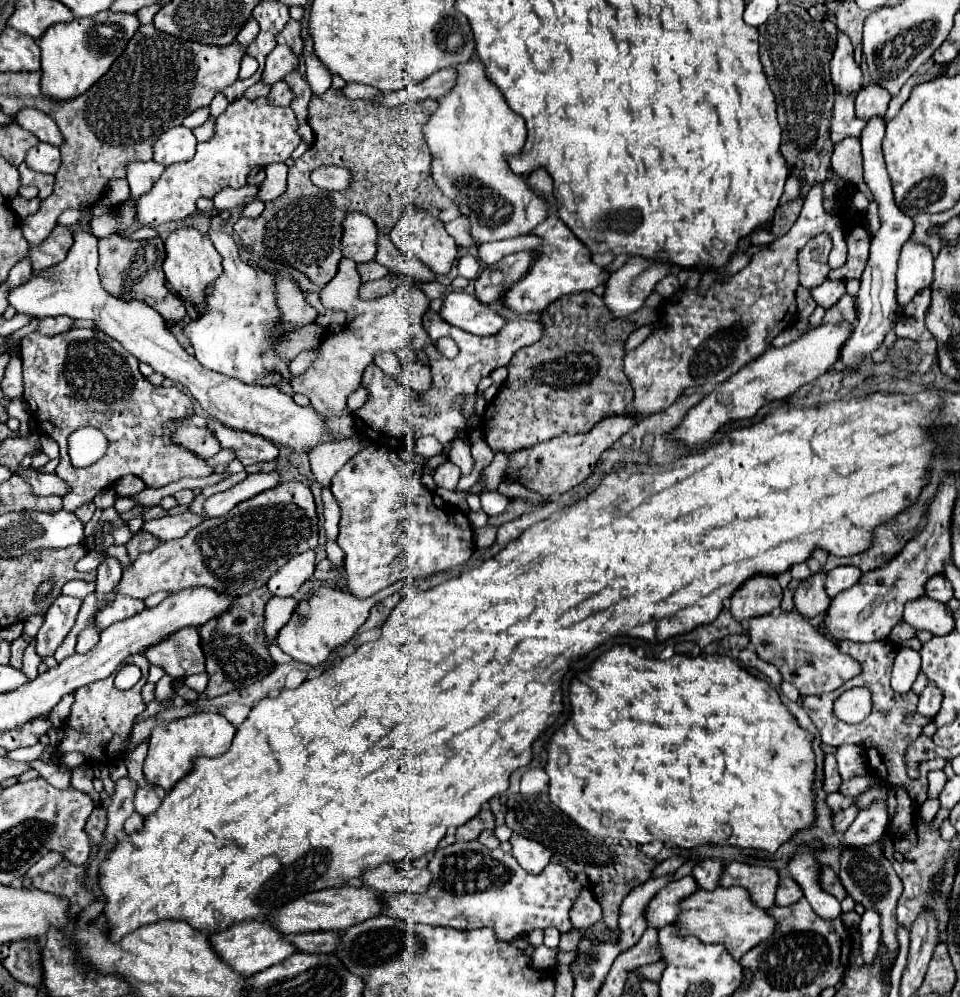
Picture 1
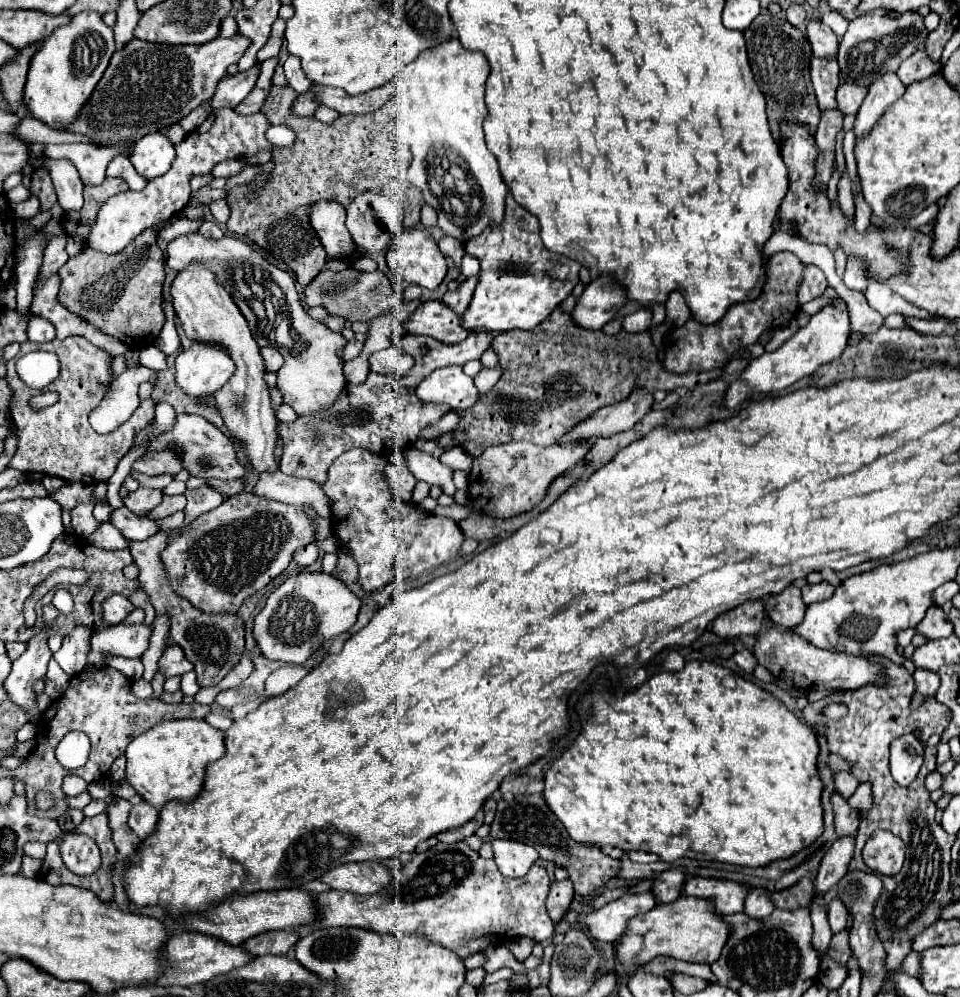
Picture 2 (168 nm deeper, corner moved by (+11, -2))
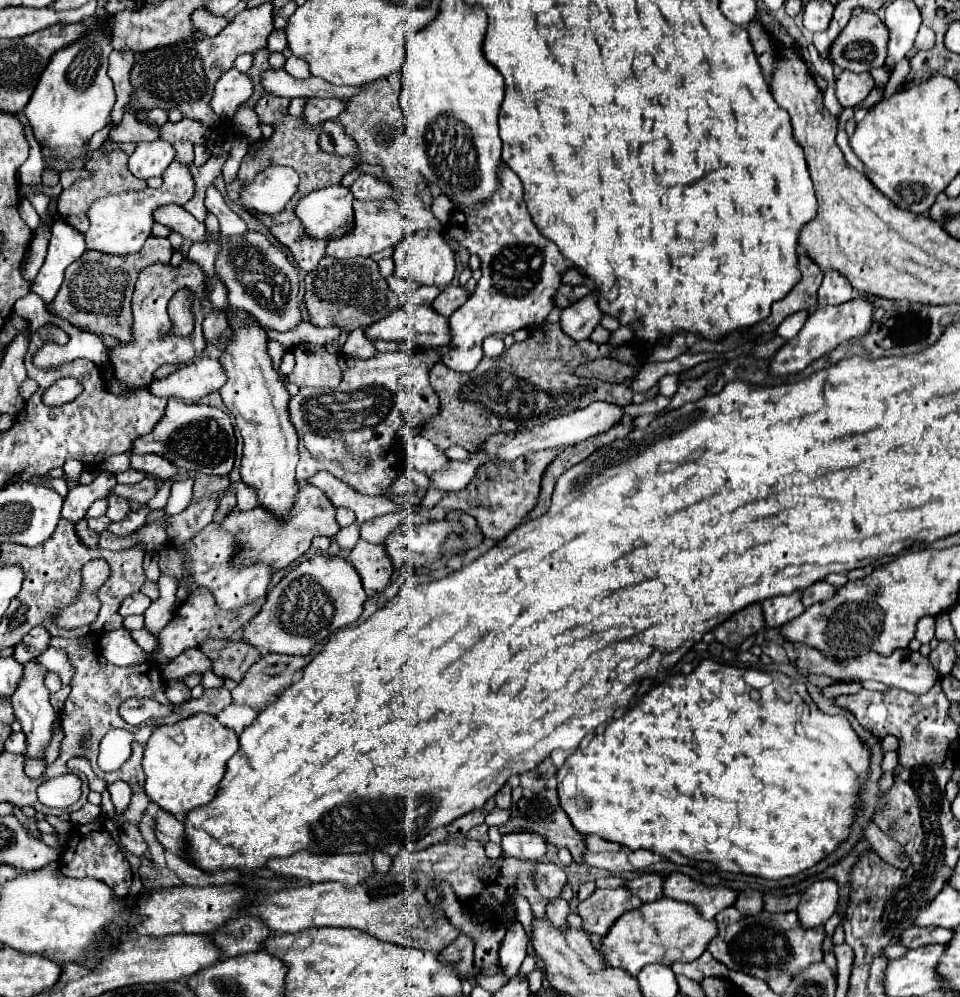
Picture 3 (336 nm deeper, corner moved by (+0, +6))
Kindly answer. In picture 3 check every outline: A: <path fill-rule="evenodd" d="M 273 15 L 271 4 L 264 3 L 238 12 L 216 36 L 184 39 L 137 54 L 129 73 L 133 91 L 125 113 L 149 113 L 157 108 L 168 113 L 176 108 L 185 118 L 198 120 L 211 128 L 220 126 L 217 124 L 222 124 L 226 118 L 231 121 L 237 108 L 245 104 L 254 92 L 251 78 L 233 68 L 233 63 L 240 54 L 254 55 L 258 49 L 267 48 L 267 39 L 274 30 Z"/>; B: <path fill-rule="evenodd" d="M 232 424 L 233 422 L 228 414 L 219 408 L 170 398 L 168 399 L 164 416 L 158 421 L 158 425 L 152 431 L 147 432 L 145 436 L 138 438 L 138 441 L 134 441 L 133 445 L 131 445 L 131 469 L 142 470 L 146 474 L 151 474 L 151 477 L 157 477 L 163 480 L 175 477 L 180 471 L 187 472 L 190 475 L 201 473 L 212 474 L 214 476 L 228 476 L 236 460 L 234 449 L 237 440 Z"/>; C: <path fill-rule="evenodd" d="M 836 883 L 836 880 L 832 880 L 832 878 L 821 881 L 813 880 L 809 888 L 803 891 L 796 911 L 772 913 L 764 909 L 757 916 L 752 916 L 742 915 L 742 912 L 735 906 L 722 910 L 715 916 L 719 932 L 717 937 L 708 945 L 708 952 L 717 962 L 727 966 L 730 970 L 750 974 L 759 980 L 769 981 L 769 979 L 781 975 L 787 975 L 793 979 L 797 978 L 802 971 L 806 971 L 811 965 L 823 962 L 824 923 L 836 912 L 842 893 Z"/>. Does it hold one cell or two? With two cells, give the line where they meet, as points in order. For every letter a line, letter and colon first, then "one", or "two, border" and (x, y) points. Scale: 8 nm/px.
A: two, border (232, 68), (230, 67), (214, 83), (213, 95), (209, 100), (210, 109), (222, 121)
B: two, border (130, 453), (157, 453), (171, 461), (180, 470)
C: two, border (796, 911), (799, 921), (803, 925), (823, 925)

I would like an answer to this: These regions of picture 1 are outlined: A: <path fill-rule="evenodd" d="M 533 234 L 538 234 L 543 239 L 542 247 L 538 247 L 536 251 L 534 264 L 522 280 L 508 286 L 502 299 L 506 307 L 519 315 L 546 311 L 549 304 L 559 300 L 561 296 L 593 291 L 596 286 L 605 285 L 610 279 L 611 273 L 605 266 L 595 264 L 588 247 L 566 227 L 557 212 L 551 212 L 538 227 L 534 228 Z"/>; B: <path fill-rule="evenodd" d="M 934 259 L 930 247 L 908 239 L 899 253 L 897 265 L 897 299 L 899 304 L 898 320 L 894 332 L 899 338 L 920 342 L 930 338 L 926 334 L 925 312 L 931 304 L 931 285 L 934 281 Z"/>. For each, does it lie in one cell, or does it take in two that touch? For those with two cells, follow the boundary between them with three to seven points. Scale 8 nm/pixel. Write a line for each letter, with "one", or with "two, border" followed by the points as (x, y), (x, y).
A: one
B: two, border (930, 287), (921, 288), (900, 310)

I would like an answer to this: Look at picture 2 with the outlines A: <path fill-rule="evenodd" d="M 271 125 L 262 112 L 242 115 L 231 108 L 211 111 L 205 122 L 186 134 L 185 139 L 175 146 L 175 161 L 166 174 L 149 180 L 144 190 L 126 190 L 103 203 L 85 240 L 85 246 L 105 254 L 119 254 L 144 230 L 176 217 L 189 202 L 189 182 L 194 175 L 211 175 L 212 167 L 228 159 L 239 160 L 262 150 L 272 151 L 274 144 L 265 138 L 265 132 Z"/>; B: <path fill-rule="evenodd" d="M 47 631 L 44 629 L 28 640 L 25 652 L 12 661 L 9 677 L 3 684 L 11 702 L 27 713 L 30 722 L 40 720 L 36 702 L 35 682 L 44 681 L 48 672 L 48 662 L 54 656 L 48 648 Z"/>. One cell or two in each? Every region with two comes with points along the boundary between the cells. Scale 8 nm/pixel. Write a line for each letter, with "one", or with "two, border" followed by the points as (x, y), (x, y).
A: one
B: one

